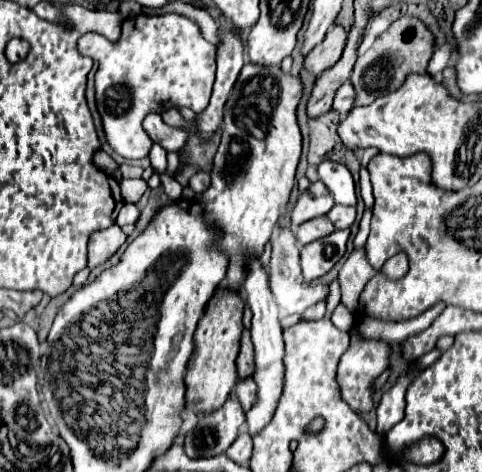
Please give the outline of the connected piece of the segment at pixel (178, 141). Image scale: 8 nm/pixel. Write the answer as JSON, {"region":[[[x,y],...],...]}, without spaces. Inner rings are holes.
{"region":[[[148,114],[146,120],[144,120],[144,128],[156,144],[160,144],[166,150],[176,150],[178,152],[186,144],[186,140],[190,138],[190,134],[194,130],[194,124],[192,124],[190,130],[170,128],[162,122],[162,118],[158,114]]]}

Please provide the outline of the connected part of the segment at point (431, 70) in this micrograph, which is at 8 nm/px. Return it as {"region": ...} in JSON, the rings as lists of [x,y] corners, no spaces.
{"region":[[[438,48],[430,60],[430,66],[428,66],[428,74],[434,74],[438,76],[446,66],[448,66],[448,60],[450,60],[450,54],[452,54],[452,48]]]}

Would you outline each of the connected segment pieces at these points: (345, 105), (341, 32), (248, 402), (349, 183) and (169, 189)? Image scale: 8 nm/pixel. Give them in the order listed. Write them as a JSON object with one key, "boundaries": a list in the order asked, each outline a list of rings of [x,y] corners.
{"boundaries":[[[[346,82],[346,84],[336,92],[336,98],[334,98],[332,108],[340,114],[340,118],[346,118],[346,116],[348,116],[348,110],[354,108],[354,98],[356,98],[356,92],[354,92],[354,86],[352,86],[350,82]]],[[[336,24],[332,30],[328,30],[328,36],[324,36],[324,40],[306,56],[306,70],[320,76],[328,66],[336,64],[346,46],[346,36],[344,26]]],[[[246,380],[244,384],[238,382],[236,394],[238,394],[238,398],[240,398],[240,404],[242,404],[244,410],[248,412],[250,406],[252,406],[252,402],[256,400],[256,382],[254,382],[254,380]]],[[[324,160],[318,166],[320,180],[328,186],[332,192],[336,204],[344,206],[356,206],[356,190],[354,190],[354,178],[350,170],[334,160]]],[[[167,174],[166,181],[163,182],[166,182],[162,184],[166,186],[166,194],[170,197],[169,199],[171,201],[179,200],[182,196],[183,187],[174,178],[171,179]]]]}

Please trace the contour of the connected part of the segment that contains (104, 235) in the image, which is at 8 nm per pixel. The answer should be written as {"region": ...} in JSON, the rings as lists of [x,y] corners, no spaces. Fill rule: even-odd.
{"region":[[[118,224],[92,234],[88,240],[88,268],[104,264],[126,242],[126,238],[128,236],[120,230]]]}

